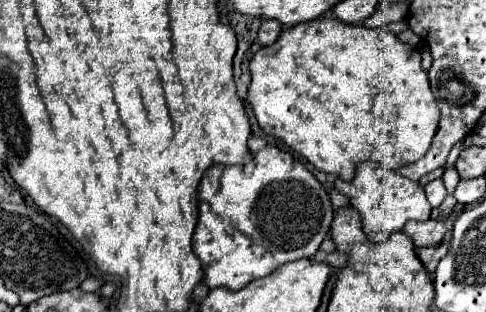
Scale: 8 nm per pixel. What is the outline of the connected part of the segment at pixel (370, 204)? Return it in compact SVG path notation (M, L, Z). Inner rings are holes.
M363 161L357 165L353 181L335 181L335 189L343 193L351 205L361 213L363 231L371 241L385 241L393 231L401 231L409 219L425 221L431 215L431 205L427 203L425 191L419 183L391 171L375 161Z

